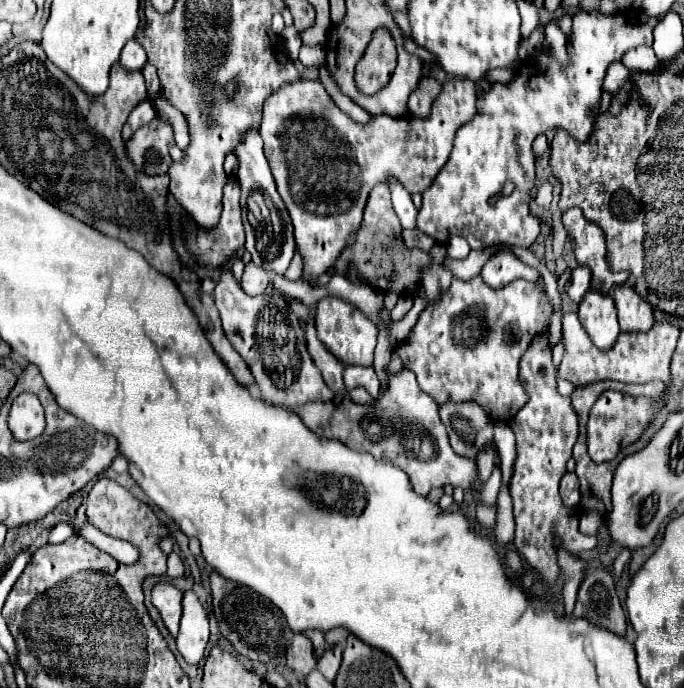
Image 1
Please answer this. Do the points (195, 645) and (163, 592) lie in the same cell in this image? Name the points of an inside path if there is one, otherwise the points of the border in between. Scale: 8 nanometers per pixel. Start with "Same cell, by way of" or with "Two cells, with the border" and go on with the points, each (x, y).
Two cells, with the border (176, 638), (179, 631), (179, 624), (182, 616), (181, 602), (183, 599), (183, 593)

